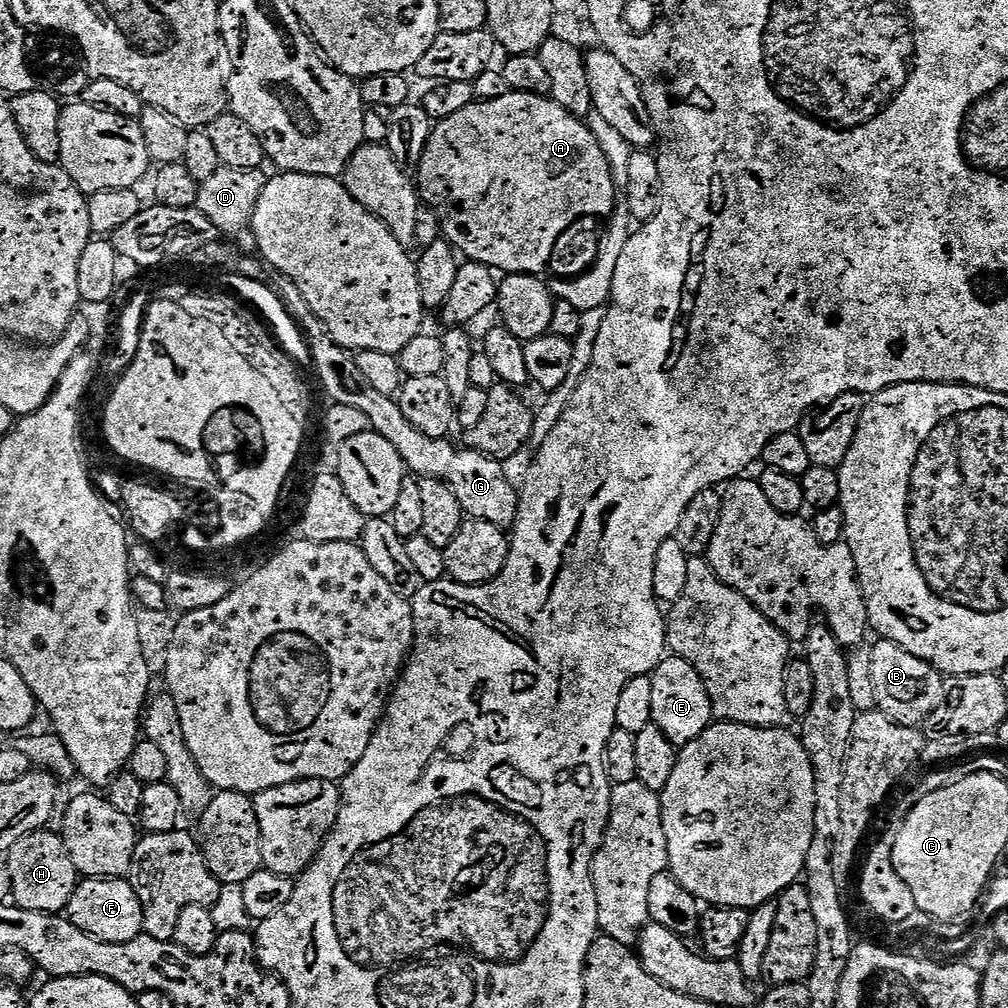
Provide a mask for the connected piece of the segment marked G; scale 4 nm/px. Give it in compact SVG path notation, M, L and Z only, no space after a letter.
M287 282L281 285L280 292L284 295L293 318L308 331L308 348L312 351L313 362L316 363L316 376L320 379L325 394L329 396L327 399L342 406L355 406L362 410L362 414L366 414L368 419L369 429L386 438L386 442L390 442L390 446L398 450L409 473L420 478L440 480L446 486L450 486L450 490L454 490L454 498L462 502L465 517L485 520L505 530L511 529L516 522L520 493L517 485L512 485L511 478L504 473L504 468L500 465L503 463L495 456L487 456L467 446L455 448L450 442L451 439L430 438L422 434L422 430L410 426L410 422L406 422L406 416L402 414L399 403L393 397L374 390L374 386L366 382L362 370L358 370L353 353L338 346L338 342L334 342L326 326L310 310L298 286Z

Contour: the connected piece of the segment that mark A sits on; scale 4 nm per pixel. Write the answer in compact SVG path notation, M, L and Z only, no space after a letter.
M509 90L500 97L492 100L480 100L473 102L458 110L453 116L448 116L439 121L433 127L430 138L426 142L426 148L420 159L418 169L418 192L423 203L427 207L434 208L442 225L443 239L447 240L461 257L467 258L471 263L484 264L500 274L515 274L527 272L529 274L540 274L547 269L550 262L550 254L554 254L554 242L558 242L558 234L574 222L574 218L583 216L603 217L606 212L603 206L595 204L592 196L605 196L608 202L616 198L616 188L611 168L607 164L606 156L602 147L598 146L594 134L588 129L587 124L581 117L567 112L559 102L549 98L547 95L536 96L532 92L514 92Z

